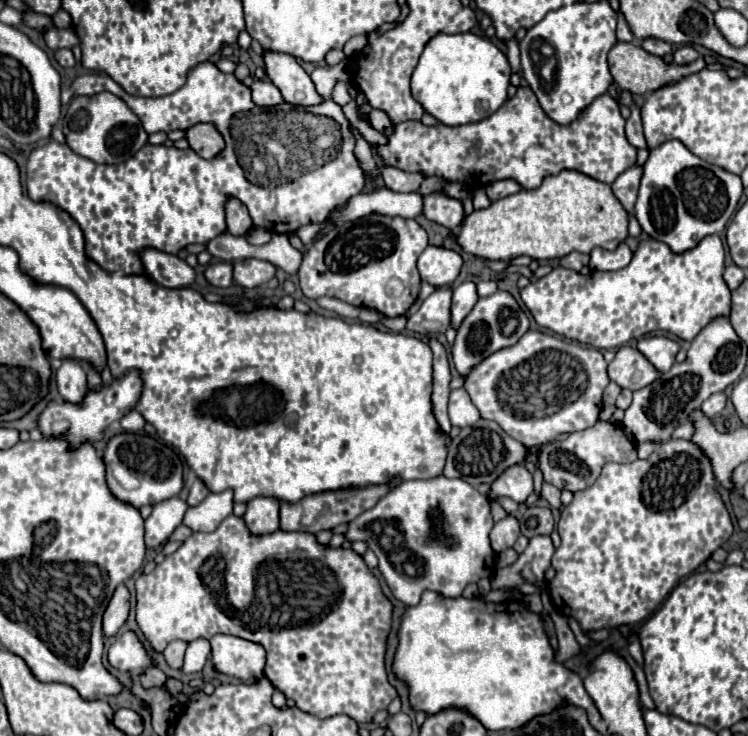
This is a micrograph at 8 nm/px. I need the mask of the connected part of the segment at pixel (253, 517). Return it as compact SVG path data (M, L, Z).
M260 496L260 498L250 500L246 514L242 518L250 534L264 536L264 534L276 532L278 530L278 508L280 508L280 502L272 498Z

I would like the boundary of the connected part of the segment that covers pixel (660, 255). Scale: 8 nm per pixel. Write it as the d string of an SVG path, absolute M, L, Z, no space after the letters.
M718 234L706 236L682 254L674 254L660 240L644 238L632 262L622 270L580 274L556 266L538 282L528 284L520 296L538 326L600 350L620 348L654 330L666 330L690 342L712 318L730 312L730 288L722 278L724 256Z

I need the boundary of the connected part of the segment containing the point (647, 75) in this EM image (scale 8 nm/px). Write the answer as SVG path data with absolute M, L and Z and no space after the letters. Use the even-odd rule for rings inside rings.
M616 42L612 46L612 50L608 52L608 66L610 66L610 74L612 74L614 82L622 90L628 90L632 94L646 94L646 92L652 92L652 90L656 90L660 86L670 84L670 82L678 82L680 78L684 78L688 74L694 74L694 72L704 70L706 68L706 62L700 56L696 62L692 62L688 66L676 66L676 64L668 66L662 58L644 52L644 48L638 46L638 44L634 44L634 42Z

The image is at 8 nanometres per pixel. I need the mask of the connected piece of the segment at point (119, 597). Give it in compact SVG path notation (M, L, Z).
M120 584L104 612L104 622L102 622L102 632L106 638L114 636L126 622L128 618L128 610L130 610L130 594L126 590L124 584Z

